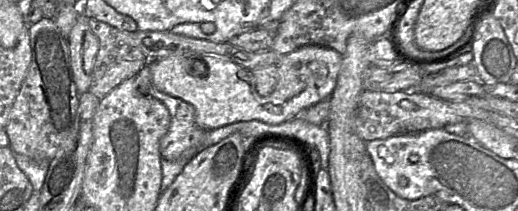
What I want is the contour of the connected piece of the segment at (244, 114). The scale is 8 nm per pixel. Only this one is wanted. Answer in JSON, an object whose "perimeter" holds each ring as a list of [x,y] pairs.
{"perimeter":[[[306,45],[282,56],[277,65],[276,88],[267,97],[257,93],[252,73],[248,81],[240,80],[237,73],[244,68],[221,56],[201,54],[187,62],[174,62],[174,57],[169,56],[149,62],[153,86],[192,105],[197,125],[210,131],[237,122],[257,120],[279,125],[294,119],[301,110],[330,97],[336,85],[342,55],[328,47]]]}

